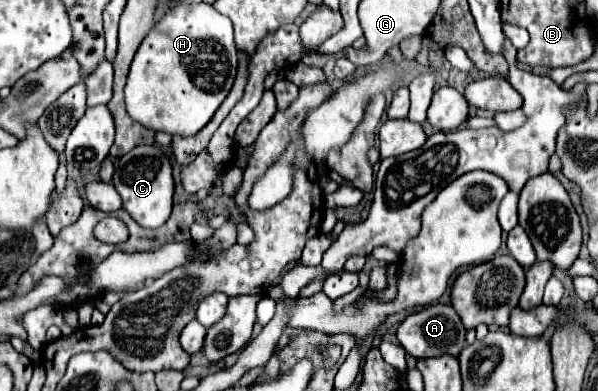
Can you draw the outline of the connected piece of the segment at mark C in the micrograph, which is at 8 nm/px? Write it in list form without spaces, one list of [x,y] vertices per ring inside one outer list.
[[[142,145],[134,147],[130,153],[126,153],[114,171],[112,185],[122,197],[122,207],[130,213],[130,217],[148,229],[160,227],[172,213],[172,193],[174,193],[174,179],[172,179],[172,167],[170,159],[162,153],[160,147],[154,145]]]

